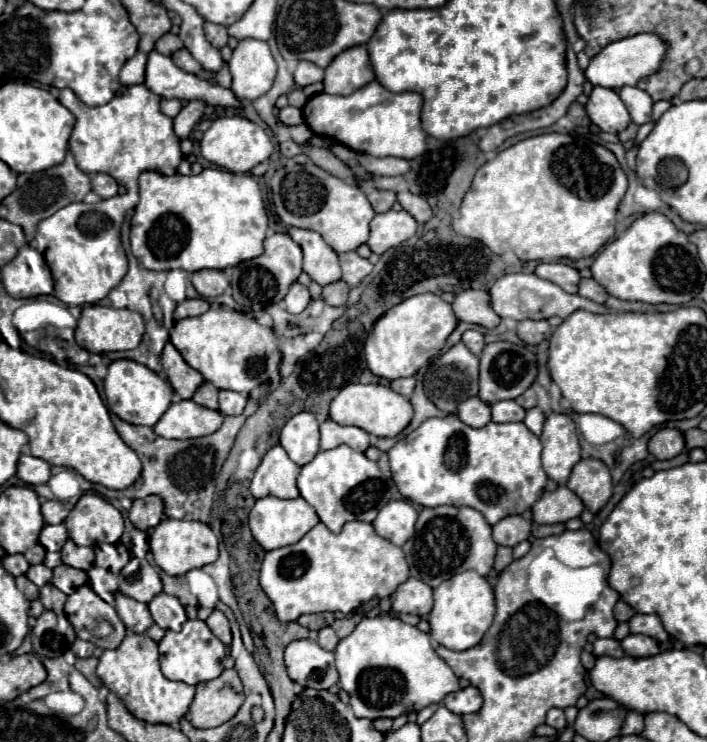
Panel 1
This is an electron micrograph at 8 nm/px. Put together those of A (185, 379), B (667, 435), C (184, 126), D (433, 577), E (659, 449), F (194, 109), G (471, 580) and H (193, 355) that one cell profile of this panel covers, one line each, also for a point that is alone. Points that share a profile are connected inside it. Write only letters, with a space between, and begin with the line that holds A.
A
B E
C F
D
G
H

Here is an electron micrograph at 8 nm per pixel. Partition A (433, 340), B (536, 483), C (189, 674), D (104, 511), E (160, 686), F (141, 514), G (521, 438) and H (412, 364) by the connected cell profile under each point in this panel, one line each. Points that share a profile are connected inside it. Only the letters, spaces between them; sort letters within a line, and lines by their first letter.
A H
B G
C
D
E
F

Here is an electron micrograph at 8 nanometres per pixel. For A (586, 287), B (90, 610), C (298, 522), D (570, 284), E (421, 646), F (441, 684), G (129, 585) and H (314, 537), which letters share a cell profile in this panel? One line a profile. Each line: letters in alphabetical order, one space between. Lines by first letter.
A
B
C
D
E F
G
H

